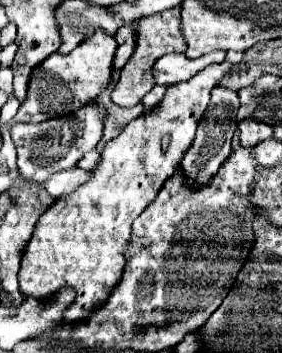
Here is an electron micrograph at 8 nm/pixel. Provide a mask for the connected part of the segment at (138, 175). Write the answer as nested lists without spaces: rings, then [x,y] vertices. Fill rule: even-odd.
[[[229,51],[226,55],[226,61],[220,65],[210,65],[202,69],[198,75],[192,79],[168,87],[164,99],[160,101],[158,109],[148,115],[140,115],[138,119],[130,121],[126,129],[112,141],[106,143],[102,151],[102,161],[98,167],[92,171],[94,175],[88,179],[88,183],[80,185],[74,193],[58,199],[44,215],[40,215],[32,239],[28,243],[28,253],[24,251],[22,255],[22,267],[20,267],[20,293],[24,297],[34,297],[34,299],[52,299],[56,291],[62,287],[72,287],[76,291],[76,299],[72,301],[72,307],[64,311],[64,321],[66,323],[76,323],[88,317],[90,311],[102,307],[106,299],[112,293],[112,287],[120,281],[126,259],[124,259],[124,249],[130,243],[132,235],[132,221],[156,199],[158,191],[170,179],[180,165],[182,157],[186,155],[186,149],[192,145],[192,137],[196,133],[198,121],[210,103],[210,91],[212,87],[218,85],[220,77],[234,65],[240,63],[244,53]],[[164,135],[170,135],[170,147],[168,151],[162,151],[160,141]]]

